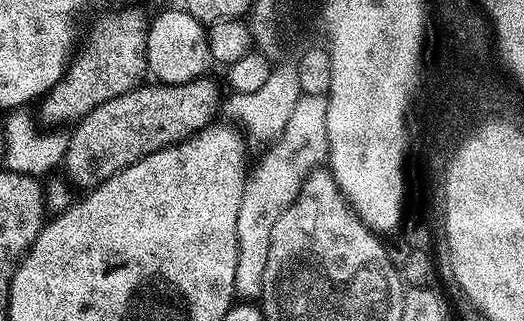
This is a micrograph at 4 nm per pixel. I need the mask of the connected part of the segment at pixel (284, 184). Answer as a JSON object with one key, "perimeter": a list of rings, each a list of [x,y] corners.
{"perimeter":[[[301,94],[298,105],[286,121],[286,129],[276,136],[272,147],[260,160],[255,160],[244,180],[242,209],[238,209],[238,269],[236,295],[244,301],[256,301],[262,289],[262,273],[266,273],[266,257],[270,253],[270,235],[274,223],[298,197],[302,185],[313,171],[328,158],[326,109],[328,101],[322,95]]]}

